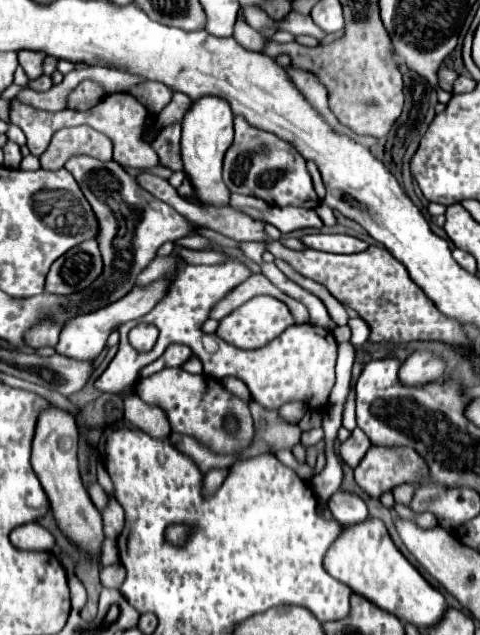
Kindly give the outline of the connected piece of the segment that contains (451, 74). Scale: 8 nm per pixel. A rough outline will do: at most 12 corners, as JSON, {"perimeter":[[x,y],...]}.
{"perimeter":[[441,69],[439,85],[441,89],[453,93],[453,83],[457,73]]}

